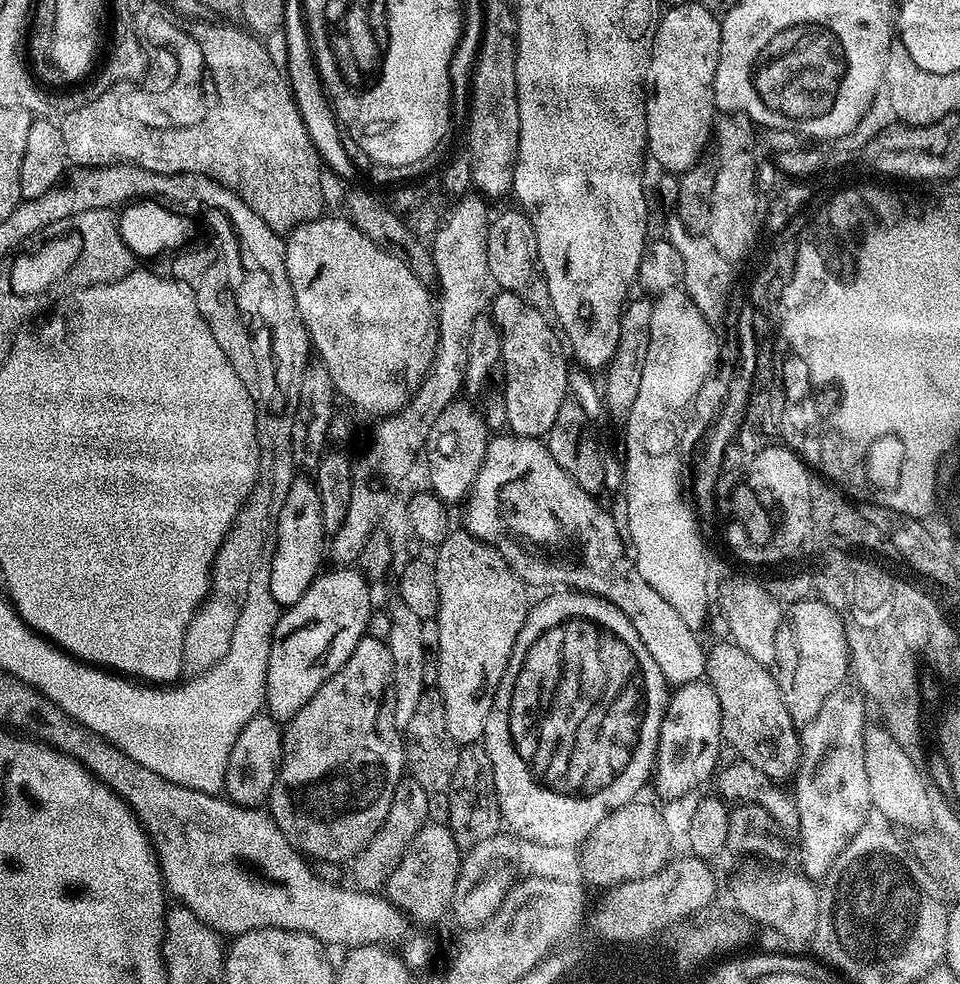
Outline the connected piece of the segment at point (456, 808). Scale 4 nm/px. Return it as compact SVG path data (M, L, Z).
M483 743L465 744L460 748L458 767L454 769L454 778L450 778L447 793L450 798L450 818L447 826L458 847L467 850L478 846L478 842L486 842L486 838L498 835L502 828L500 803L496 800L490 754L484 749Z

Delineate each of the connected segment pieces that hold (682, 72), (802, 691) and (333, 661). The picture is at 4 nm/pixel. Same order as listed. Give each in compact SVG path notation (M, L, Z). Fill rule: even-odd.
M698 2L676 4L661 15L652 43L650 66L646 70L644 109L646 110L647 155L652 156L668 174L681 174L700 163L704 147L712 136L712 119L718 116L714 98L714 74L720 57L720 20L717 13L706 10Z
M794 601L783 609L776 635L774 675L782 702L786 702L786 710L796 725L814 719L830 692L849 679L848 642L845 617L826 601Z
M340 566L336 572L325 571L317 575L315 582L298 598L298 602L287 605L280 618L280 628L292 628L288 633L277 635L272 641L270 662L268 663L268 695L266 697L266 712L277 722L292 720L318 694L318 690L343 666L346 658L354 654L354 646L366 634L368 619L374 611L372 596L368 593L369 581L352 566Z

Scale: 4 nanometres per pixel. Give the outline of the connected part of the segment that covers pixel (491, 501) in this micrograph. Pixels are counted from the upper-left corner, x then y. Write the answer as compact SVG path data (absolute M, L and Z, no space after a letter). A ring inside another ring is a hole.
M511 434L493 435L476 474L474 494L467 497L468 509L464 512L463 527L475 540L494 549L525 585L556 584L552 586L583 590L602 597L622 610L630 618L650 656L658 663L665 680L671 685L695 683L705 675L707 657L704 646L696 640L697 633L686 626L678 612L642 578L611 514L597 497L582 490L582 486L578 486L578 482L574 482L574 478L570 478L570 474L566 474L558 462L554 462L543 439Z

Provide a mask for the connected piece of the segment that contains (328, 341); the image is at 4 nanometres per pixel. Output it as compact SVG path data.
M321 215L320 219L311 220L309 224L300 224L287 233L284 246L284 269L290 278L296 309L306 326L315 355L324 363L326 370L330 370L333 389L339 395L341 392L354 407L369 412L370 415L376 416L375 418L393 416L395 412L399 412L408 405L408 401L420 389L424 377L432 369L432 360L436 356L436 317L438 312L434 307L433 297L432 300L428 297L429 289L422 282L418 282L418 278L414 278L412 271L401 260L386 254L386 250L382 250L373 240L366 238L362 234L362 230L354 227L343 215L328 215Z

